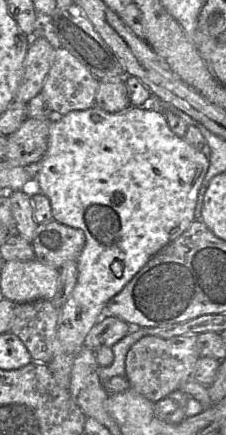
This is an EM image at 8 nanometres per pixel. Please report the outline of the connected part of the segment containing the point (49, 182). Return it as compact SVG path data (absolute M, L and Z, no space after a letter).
M94 105L87 110L71 111L52 119L48 148L39 162L39 187L50 201L53 219L82 230L86 238L77 259L77 283L71 296L59 309L54 356L47 364L61 388L69 390L74 360L109 300L131 281L151 257L182 235L195 220L197 196L208 168L209 159L173 133L159 109L130 106L122 112L109 113Z

